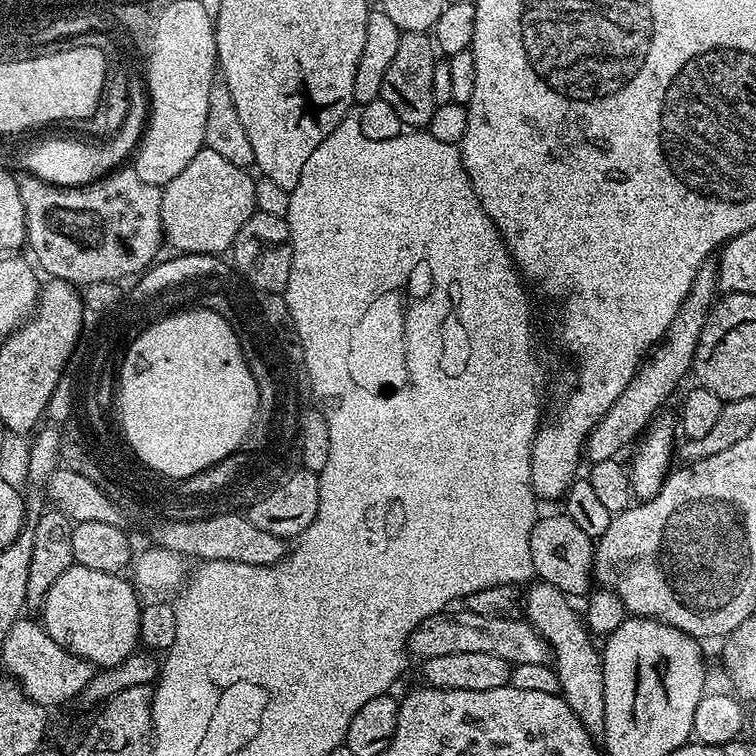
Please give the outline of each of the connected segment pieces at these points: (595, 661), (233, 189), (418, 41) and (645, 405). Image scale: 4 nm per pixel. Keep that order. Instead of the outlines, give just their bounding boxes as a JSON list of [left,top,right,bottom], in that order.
[[522,582,606,734],[160,146,257,254],[380,32,438,130],[584,258,718,465]]

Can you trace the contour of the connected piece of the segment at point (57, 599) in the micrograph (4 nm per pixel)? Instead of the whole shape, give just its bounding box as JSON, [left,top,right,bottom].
[44,562,140,669]

